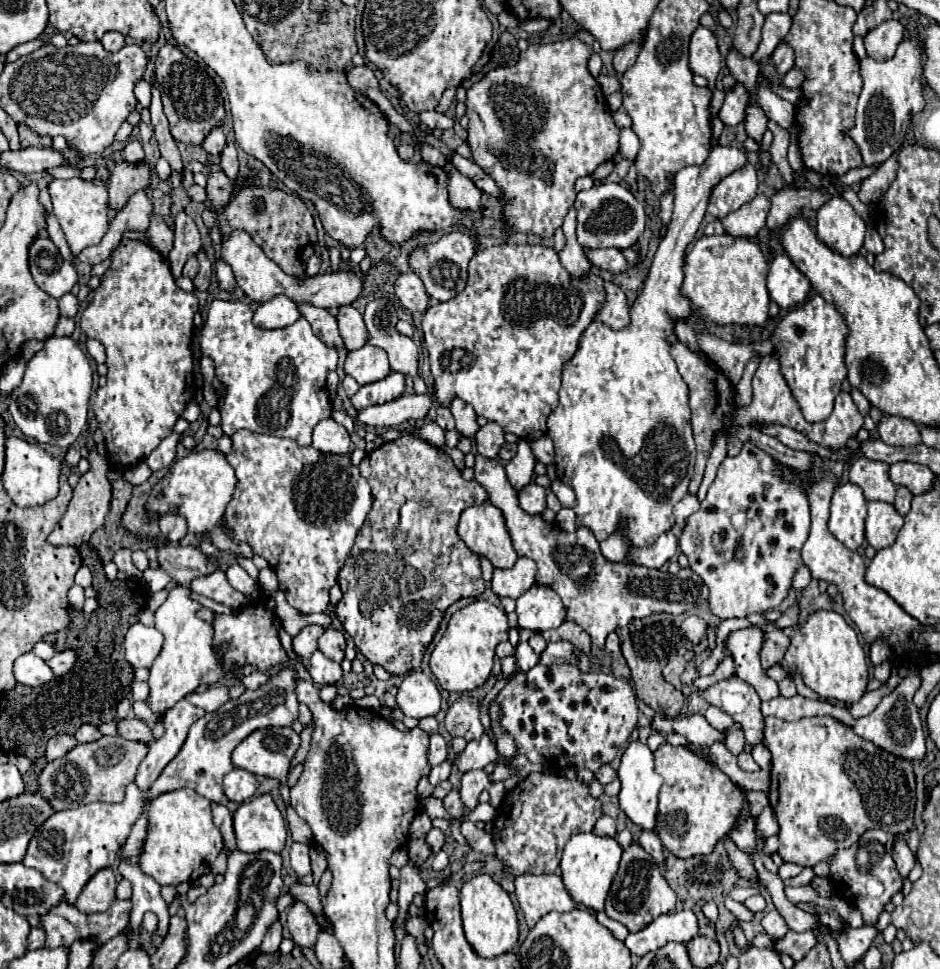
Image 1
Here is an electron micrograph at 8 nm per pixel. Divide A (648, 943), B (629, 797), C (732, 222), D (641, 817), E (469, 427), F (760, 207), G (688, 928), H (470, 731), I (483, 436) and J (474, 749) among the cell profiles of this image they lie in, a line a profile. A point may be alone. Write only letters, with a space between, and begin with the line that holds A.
A G
B D
C F
E
H
I
J

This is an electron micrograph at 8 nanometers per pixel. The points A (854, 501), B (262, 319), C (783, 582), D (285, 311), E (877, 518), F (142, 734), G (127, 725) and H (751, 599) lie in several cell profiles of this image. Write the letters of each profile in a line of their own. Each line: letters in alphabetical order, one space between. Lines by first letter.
A
B D
C H
E
F G

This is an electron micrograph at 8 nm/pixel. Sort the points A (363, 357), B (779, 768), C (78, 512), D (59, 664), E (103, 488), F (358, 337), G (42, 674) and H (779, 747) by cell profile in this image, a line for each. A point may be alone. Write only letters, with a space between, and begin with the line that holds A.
A
B H
C E
D
F
G

